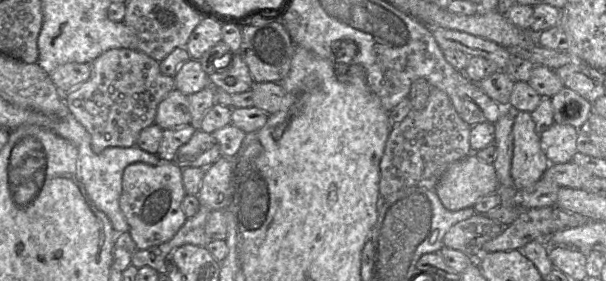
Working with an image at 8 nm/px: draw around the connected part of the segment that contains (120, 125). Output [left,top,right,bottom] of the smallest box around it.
[63,48,174,153]

